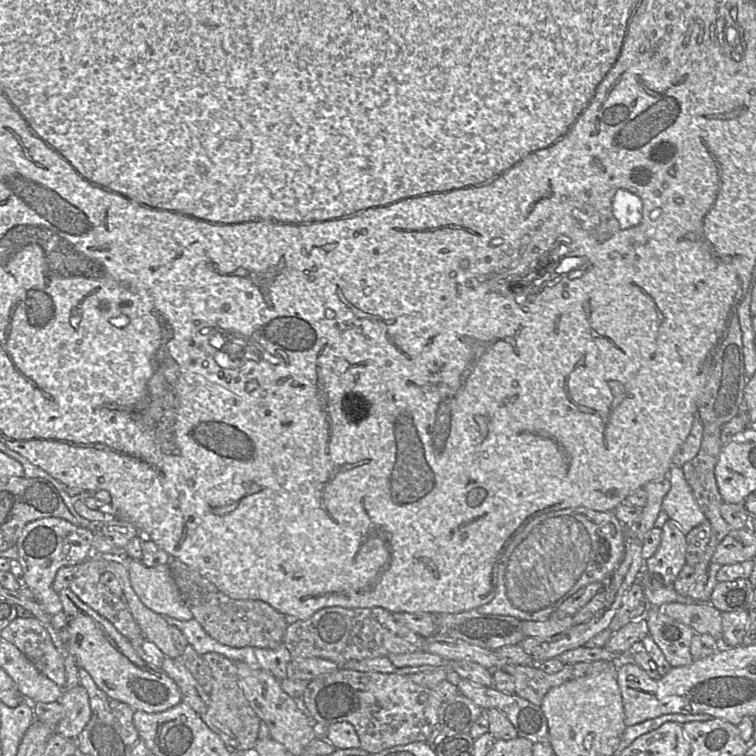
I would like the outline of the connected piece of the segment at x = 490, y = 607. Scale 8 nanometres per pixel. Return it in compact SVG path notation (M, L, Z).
M575 507L561 509L542 514L537 514L532 519L523 524L506 542L502 549L502 553L497 559L497 592L494 598L487 604L478 607L476 610L487 615L511 616L520 621L545 621L552 617L558 610L560 605L576 593L582 587L593 582L605 582L612 577L613 573L619 568L625 553L625 537L624 531L626 526L621 524L613 511L600 512L585 507Z

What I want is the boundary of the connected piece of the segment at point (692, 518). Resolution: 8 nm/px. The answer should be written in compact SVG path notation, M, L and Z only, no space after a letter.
M672 466L667 478L671 486L663 499L662 509L686 535L707 518L694 498L692 489L684 477L683 469Z

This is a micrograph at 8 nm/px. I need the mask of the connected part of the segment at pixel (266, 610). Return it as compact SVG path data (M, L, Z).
M178 559L168 563L175 583L188 608L206 633L223 645L234 648L276 648L283 642L289 623L297 618L286 617L268 603L261 600L238 600L222 593L199 572Z

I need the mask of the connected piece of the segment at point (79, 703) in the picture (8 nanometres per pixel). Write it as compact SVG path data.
M80 684L70 690L63 690L59 702L65 715L57 724L56 733L65 738L76 739L91 718L87 690Z

